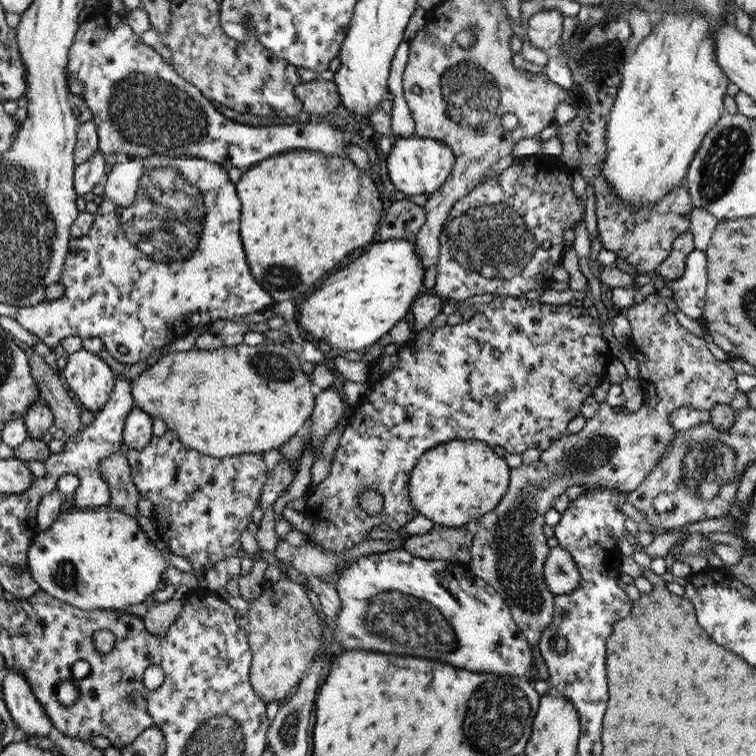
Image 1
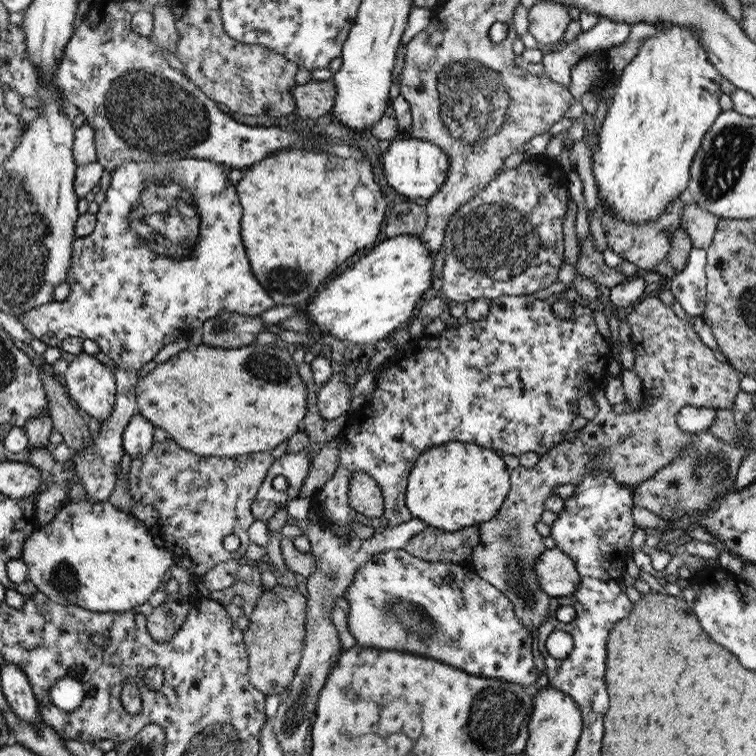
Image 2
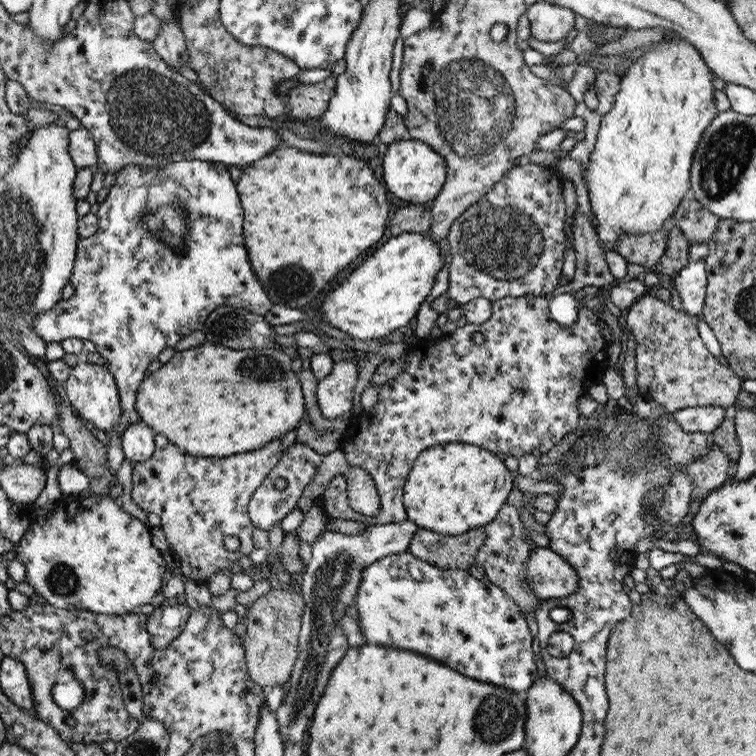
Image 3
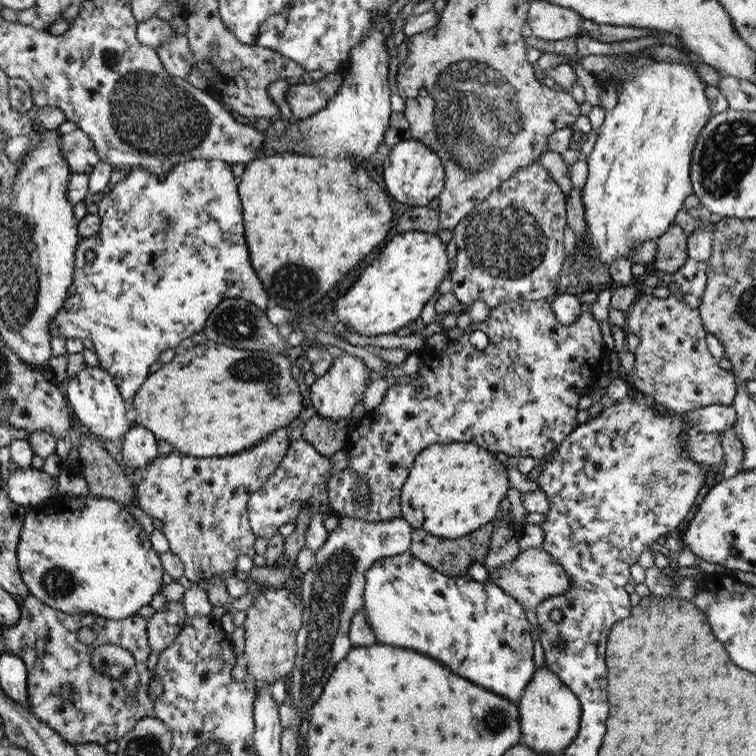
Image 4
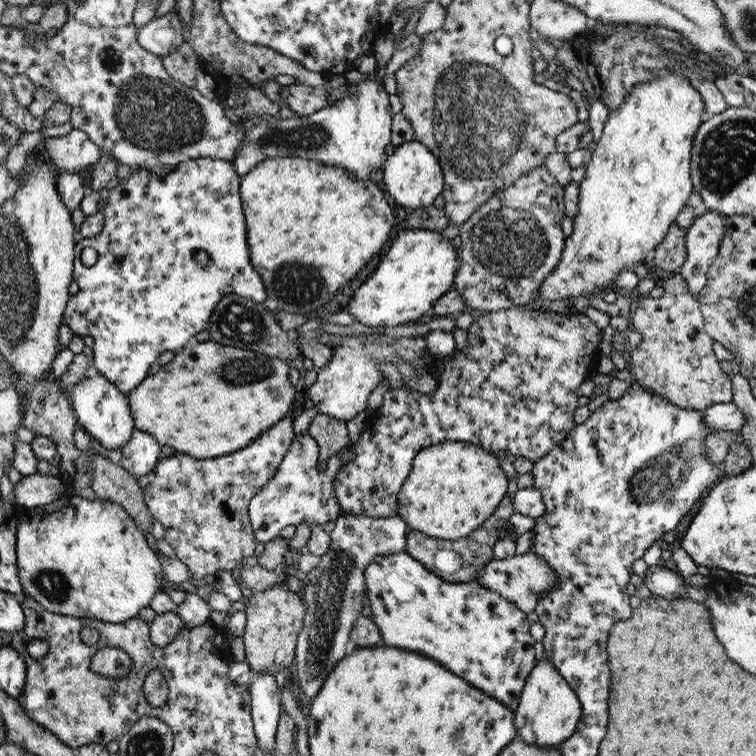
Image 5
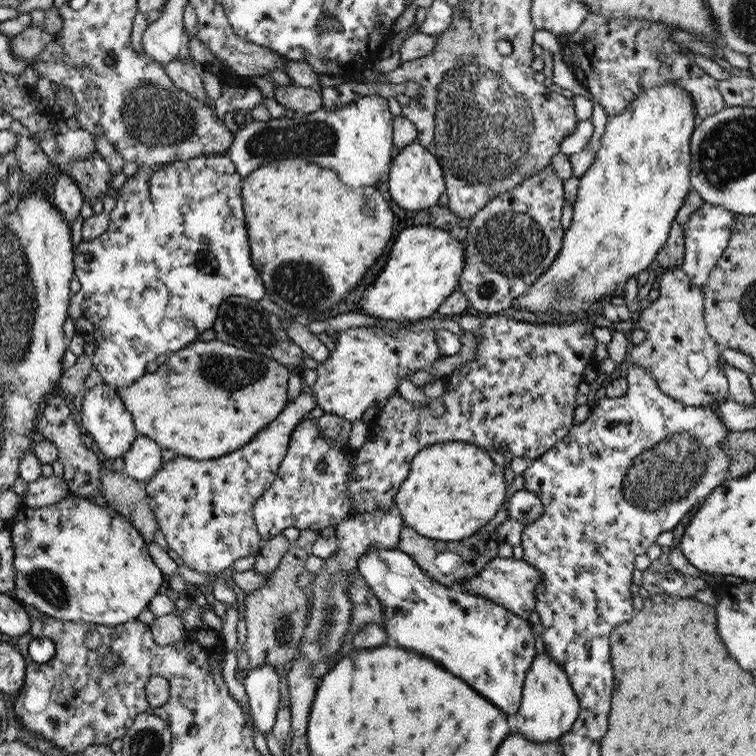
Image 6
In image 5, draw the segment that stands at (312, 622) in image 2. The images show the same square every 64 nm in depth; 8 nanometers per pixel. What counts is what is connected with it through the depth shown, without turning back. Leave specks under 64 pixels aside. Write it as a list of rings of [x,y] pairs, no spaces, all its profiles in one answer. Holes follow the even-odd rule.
[[[342,514],[335,524],[336,528],[330,533],[329,549],[319,557],[317,568],[303,575],[302,601],[306,612],[295,648],[294,672],[295,684],[302,690],[300,698],[304,705],[318,694],[336,662],[350,652],[350,633],[362,610],[363,593],[366,590],[365,569],[377,555],[400,553],[407,546],[409,527],[399,515],[350,519]]]

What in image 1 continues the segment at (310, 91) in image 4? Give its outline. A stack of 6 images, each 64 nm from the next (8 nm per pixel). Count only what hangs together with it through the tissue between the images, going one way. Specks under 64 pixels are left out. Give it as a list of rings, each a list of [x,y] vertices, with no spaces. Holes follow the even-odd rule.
[[[318,78],[298,84],[295,94],[302,101],[305,118],[332,112],[340,104],[338,86],[334,80]]]

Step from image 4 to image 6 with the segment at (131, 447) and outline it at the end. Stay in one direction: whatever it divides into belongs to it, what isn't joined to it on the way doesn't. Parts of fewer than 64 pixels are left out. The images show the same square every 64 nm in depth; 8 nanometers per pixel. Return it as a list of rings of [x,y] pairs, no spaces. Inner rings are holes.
[[[138,434],[131,452],[123,460],[126,474],[143,484],[152,480],[160,468],[163,468],[162,447],[155,439]]]

